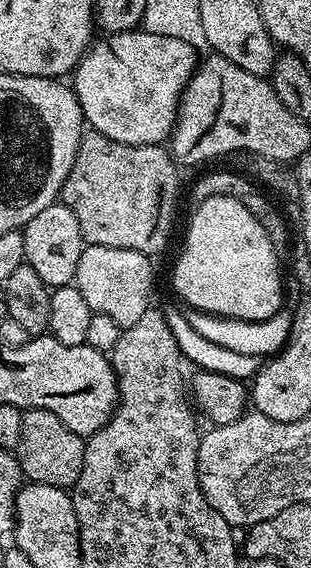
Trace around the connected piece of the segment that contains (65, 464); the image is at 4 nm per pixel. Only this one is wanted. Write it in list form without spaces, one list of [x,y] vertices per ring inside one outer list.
[[[29,408],[21,418],[21,440],[17,449],[17,459],[24,477],[30,483],[72,489],[83,469],[85,458],[84,437],[77,435],[57,414],[40,408]]]

